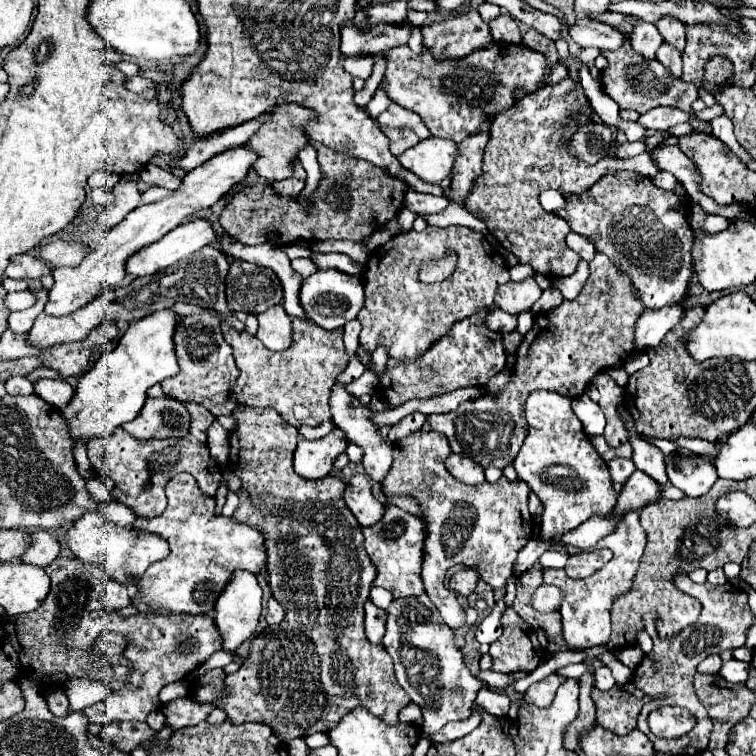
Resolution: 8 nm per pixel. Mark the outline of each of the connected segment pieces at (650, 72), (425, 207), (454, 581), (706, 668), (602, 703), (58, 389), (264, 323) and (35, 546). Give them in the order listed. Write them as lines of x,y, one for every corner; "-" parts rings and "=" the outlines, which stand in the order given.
625,41
619,49
615,51
601,51
607,59
607,67
601,71
601,83
603,91
619,103
621,109
633,109
637,113
647,113
649,109
657,105
669,105
669,107
679,107
687,113
691,113
691,103
699,97
695,85
687,85
683,79
671,77
663,65
659,65
657,59
647,61
635,53
629,41
=
407,191
407,197
403,201
403,207
417,213
417,215
425,215
425,213
439,213
447,207
447,197
433,197
433,195
425,195
425,193
417,193
417,191
=
461,569
461,571
457,571
451,579
449,579
449,587
453,589
453,591
457,591
459,595
471,595
473,591
475,591
475,585
477,585
477,581
479,581
479,575
477,575
477,571
475,569
=
709,655
705,661
701,661
697,665
697,671
705,673
705,675
717,675
719,669
721,669
721,657
719,655
=
617,685
611,691
593,687
593,701
597,705
597,723
615,735
627,735
635,729
637,715
649,699
639,689
=
39,379
33,383
35,395
53,407
63,407
73,397
73,387
65,379
=
281,305
257,315
259,331
257,339
271,351
283,351
291,345
291,319
=
33,531
31,533
31,545
21,557
21,563
27,565
37,565
37,567
47,567
55,557
59,555
59,541
53,533
49,531

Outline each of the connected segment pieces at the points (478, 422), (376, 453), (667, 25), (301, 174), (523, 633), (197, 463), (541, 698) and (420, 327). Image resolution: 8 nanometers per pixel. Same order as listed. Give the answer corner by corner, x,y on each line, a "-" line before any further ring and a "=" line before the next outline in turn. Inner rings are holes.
595,253
589,267
591,267
591,275
589,275
583,291
577,295
577,299
563,301
559,307
555,307
535,319
533,329
525,335
523,343
517,349
517,363
515,363
511,381
501,391
497,391
493,397
483,395
479,399
465,401
451,413
427,417
433,431
445,433
453,453
471,457
481,467
497,467
497,469
507,467
509,463
513,463
515,455
519,453
519,449
527,437
525,401
531,391
547,389
547,391
555,391
569,399
579,397
589,389
591,379
597,373
601,373
613,365
623,365
633,355
633,329
635,329
635,321
643,313
643,305
639,299
633,297
631,281
623,273
619,273
619,269
603,253
=
335,385
333,387
333,393
331,393
331,423
341,429
347,437
347,441
351,443
357,443
359,447
363,447
365,451
365,461
363,461
363,469
365,473
375,481
375,483
383,483
383,479
387,477
389,469
391,469
391,445
385,443
385,439
379,435
379,429
371,423
371,415
375,411
385,411
385,409
393,409
392,405
389,405
385,399
375,395
371,403
367,407
363,407
357,397
351,397
347,391
345,391
345,385
=
661,17
657,21
657,27
669,45
683,51
683,47
685,47
685,25
681,21
675,21
675,17
=
295,161
295,165
293,165
293,177
273,183
273,189
279,195
291,195
291,197
297,197
303,191
303,187
305,187
305,169
301,167
299,161
=
513,608
507,609
501,617
503,635
491,643
489,655
493,657
493,671
515,673
533,671
541,659
543,649
537,641
535,631
523,621
=
183,403
183,405
191,413
191,425
187,433
187,437
191,439
173,437
171,441
169,439
139,441
131,437
125,429
117,429
115,435
107,439
91,439
87,443
89,461
93,463
93,467
101,477
111,481
115,489
137,489
139,517
157,517
163,513
163,509
167,507
167,497
163,489
167,481
181,471
191,473
201,489
213,489
213,495
219,489
221,469
217,463
213,463
207,447
207,427
211,425
213,415
207,409
203,409
203,405
195,405
195,403
=
553,673
549,677
545,677
545,679
529,685
529,689
523,693
523,699
527,699
527,703
547,708
551,705
555,693
563,681
565,681
565,677
=
451,225
445,229
427,227
421,233
417,233
417,231
399,233
399,235
391,237
385,245
373,249
369,253
369,261
365,263
365,271
361,275
361,281
365,287
365,303
363,303
363,309
359,311
359,317
357,317
357,321
361,323
361,337
359,337
361,345
369,353
373,353
373,349
377,345
385,345
389,349
389,357
417,359
435,341
439,341
443,335
447,335
453,321
461,321
473,313
481,313
485,309
491,309
493,295
495,295
497,287
509,281
509,267
505,265
503,255
491,247
491,243
485,239
485,235
481,235
469,227
463,227
463,225
-
447,249
455,249
459,255
455,273
447,281
441,281
435,285
421,283
417,279
421,263
427,259
437,259
437,257
445,255

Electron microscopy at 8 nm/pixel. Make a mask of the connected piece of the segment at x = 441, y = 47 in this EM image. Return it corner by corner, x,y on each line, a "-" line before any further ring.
465,7
459,15
439,23
425,23
421,33
423,47
441,61
463,59
475,49
485,49
493,43
487,23
473,7

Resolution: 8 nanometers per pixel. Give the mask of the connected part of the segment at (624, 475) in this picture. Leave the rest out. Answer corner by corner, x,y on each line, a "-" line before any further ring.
611,459
609,463
607,463
607,467
609,467
609,473
611,473
611,479
615,481
615,483
625,483
627,479
629,479
629,475
635,471
635,465
633,465
633,461
631,459

